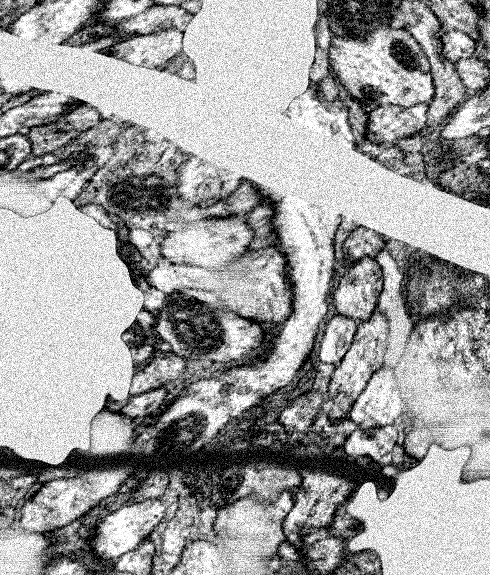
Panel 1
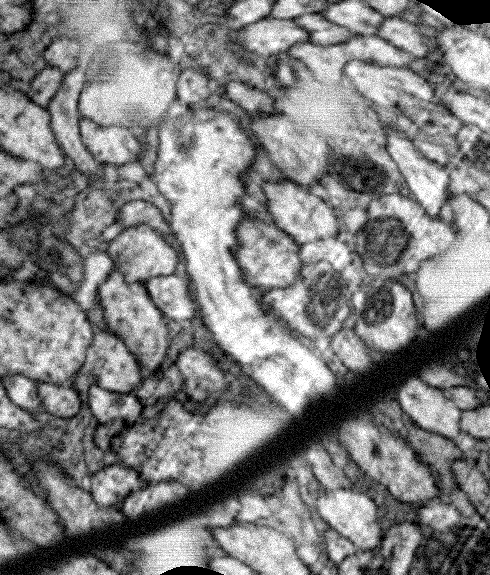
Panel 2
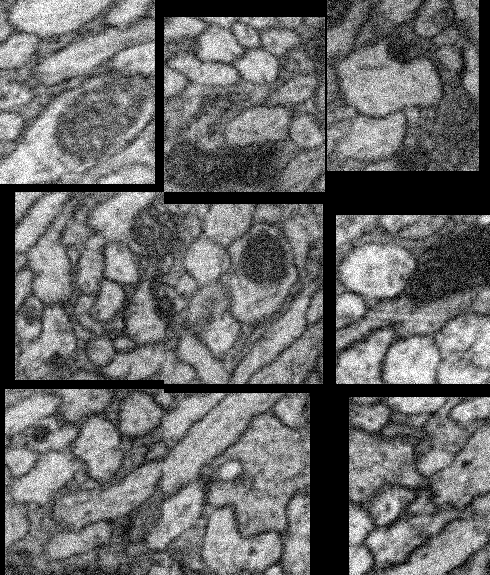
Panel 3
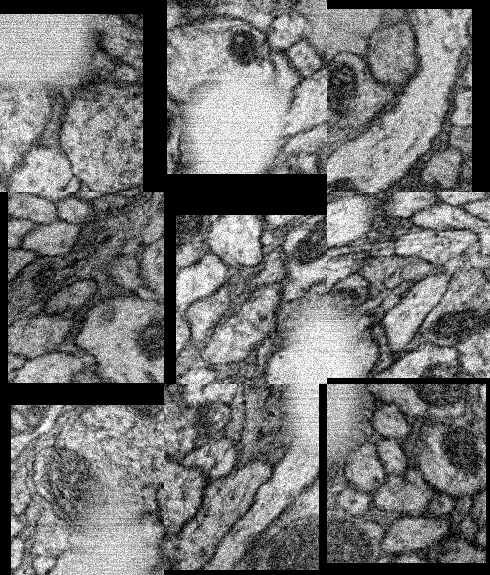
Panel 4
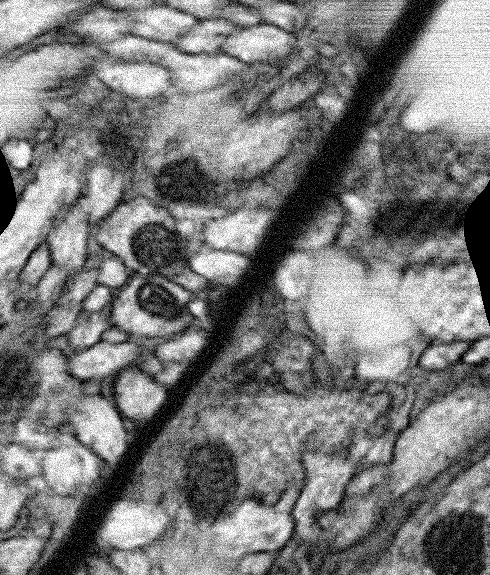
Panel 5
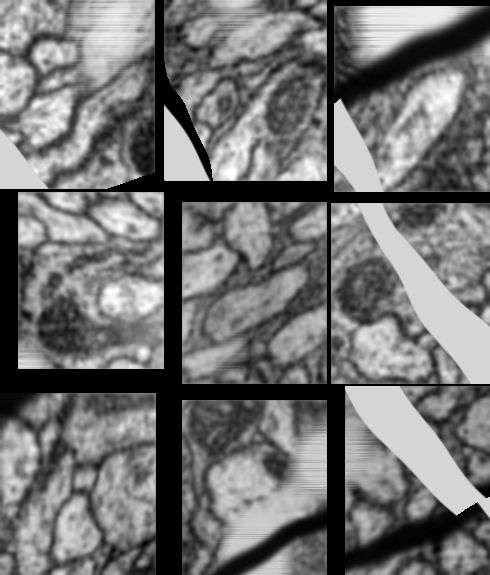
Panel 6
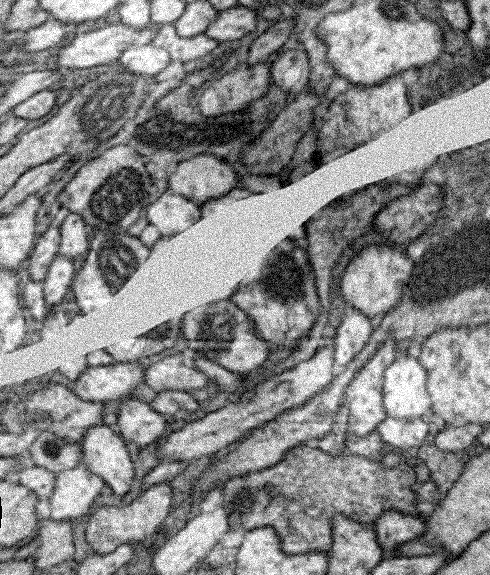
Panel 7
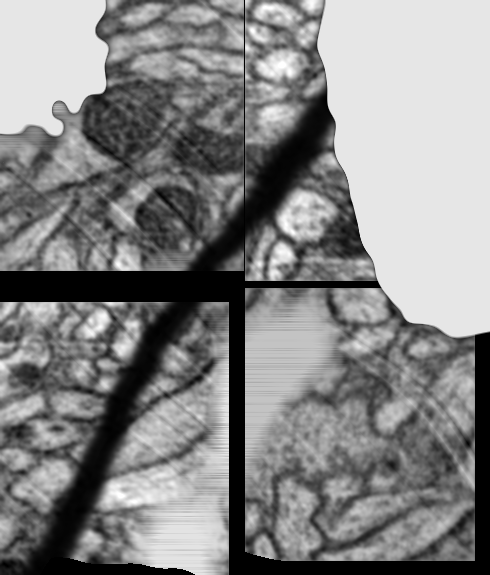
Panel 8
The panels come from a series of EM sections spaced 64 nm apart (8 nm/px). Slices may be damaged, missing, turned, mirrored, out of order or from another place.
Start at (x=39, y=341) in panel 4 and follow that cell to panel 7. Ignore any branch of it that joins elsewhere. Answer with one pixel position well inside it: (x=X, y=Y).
(x=234, y=92)

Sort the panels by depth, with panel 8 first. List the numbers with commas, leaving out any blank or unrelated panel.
8, 3, 7, 6, 5, 1, 2, 4

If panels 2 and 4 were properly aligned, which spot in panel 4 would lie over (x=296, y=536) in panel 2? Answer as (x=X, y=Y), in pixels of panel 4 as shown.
(x=54, y=551)

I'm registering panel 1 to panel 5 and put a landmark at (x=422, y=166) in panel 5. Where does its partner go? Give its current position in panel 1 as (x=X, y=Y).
(x=456, y=163)

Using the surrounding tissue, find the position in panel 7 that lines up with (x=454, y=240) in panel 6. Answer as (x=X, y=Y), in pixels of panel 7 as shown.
(x=299, y=477)

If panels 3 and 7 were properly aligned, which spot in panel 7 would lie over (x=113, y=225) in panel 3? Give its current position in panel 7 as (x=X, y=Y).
(x=78, y=199)

